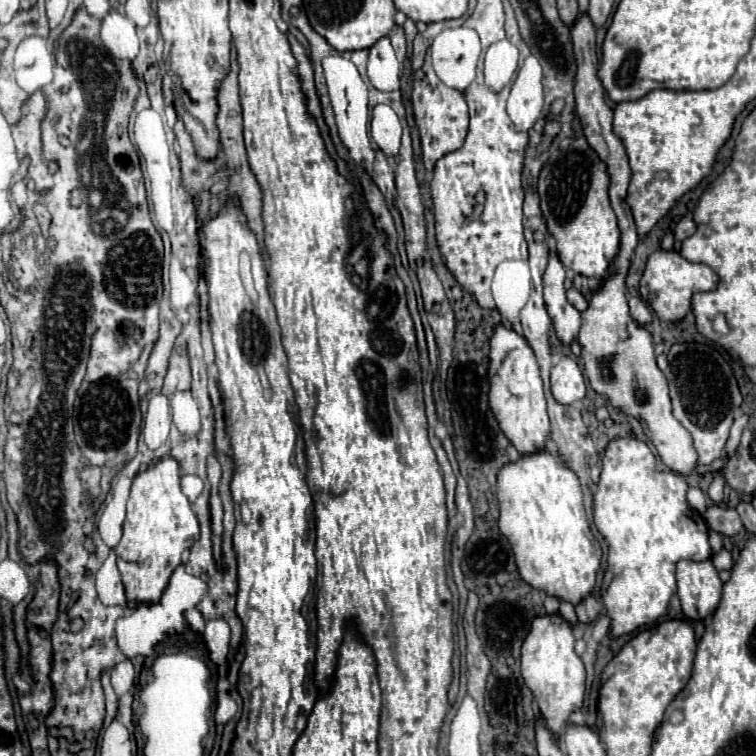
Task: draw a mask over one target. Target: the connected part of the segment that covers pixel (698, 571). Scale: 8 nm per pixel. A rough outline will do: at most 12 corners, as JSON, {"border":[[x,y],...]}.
{"border":[[711,559],[677,563],[677,595],[689,619],[717,609]]}

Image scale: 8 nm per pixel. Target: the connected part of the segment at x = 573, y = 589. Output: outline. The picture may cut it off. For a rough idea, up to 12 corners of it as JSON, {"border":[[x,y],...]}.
{"border":[[549,451],[497,475],[519,575],[579,605],[601,547],[577,475]]}

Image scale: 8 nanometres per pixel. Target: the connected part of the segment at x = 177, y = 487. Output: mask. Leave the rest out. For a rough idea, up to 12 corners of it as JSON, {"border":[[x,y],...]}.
{"border":[[179,463],[139,471],[113,549],[129,603],[153,603],[199,521]]}

